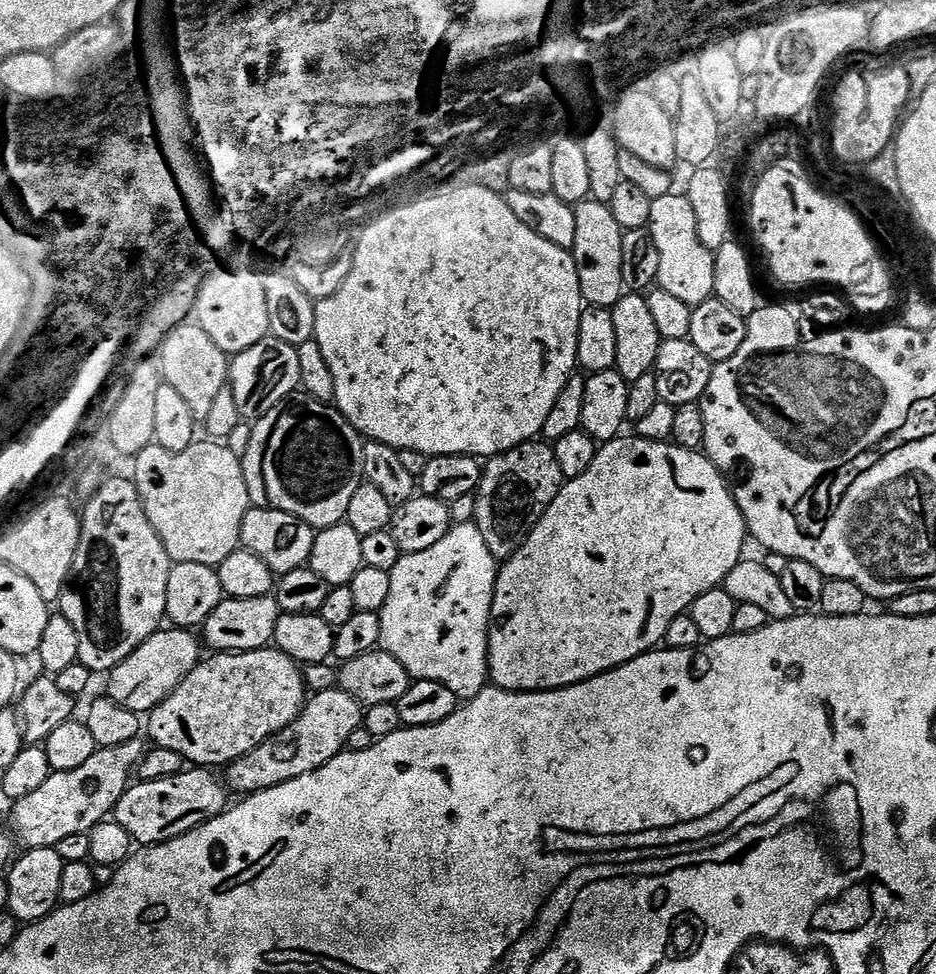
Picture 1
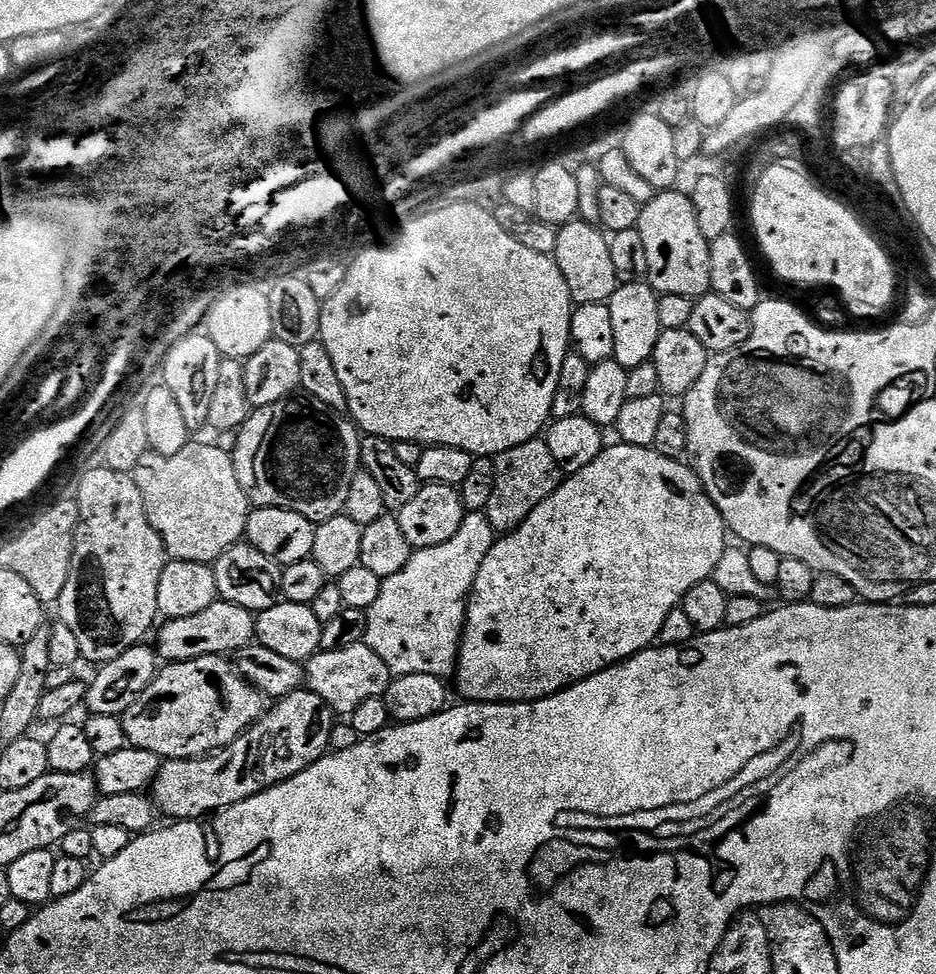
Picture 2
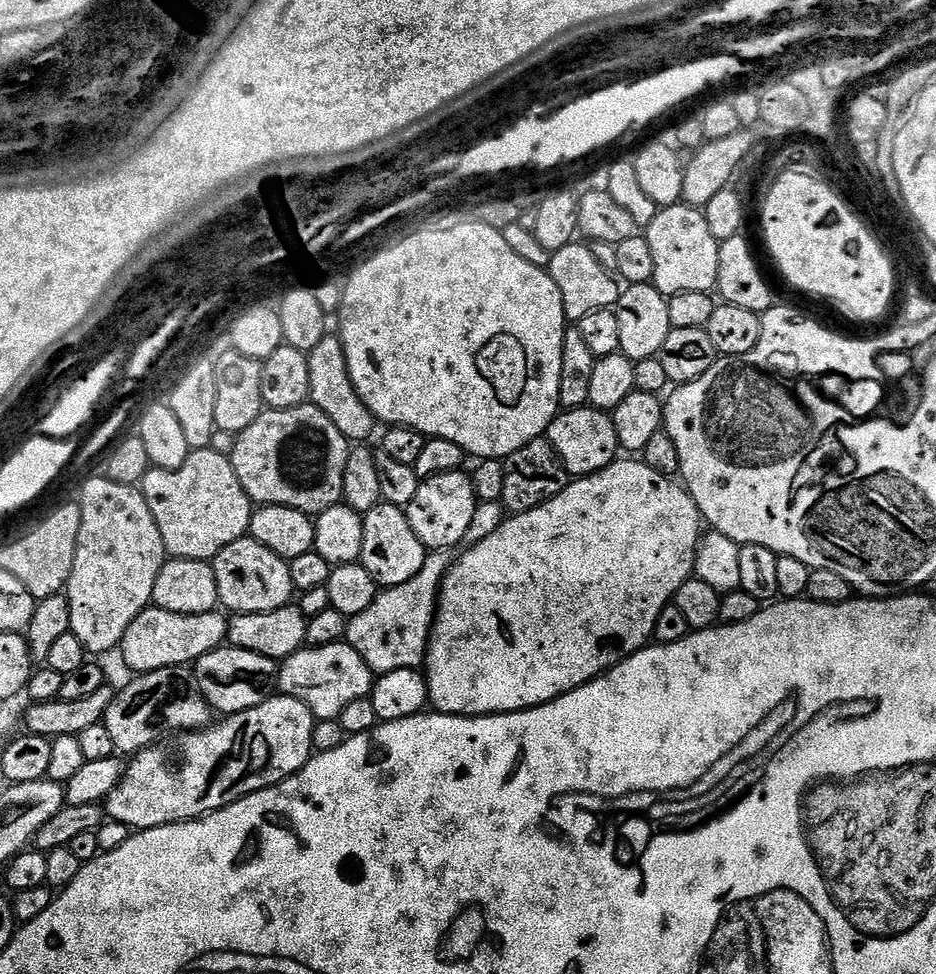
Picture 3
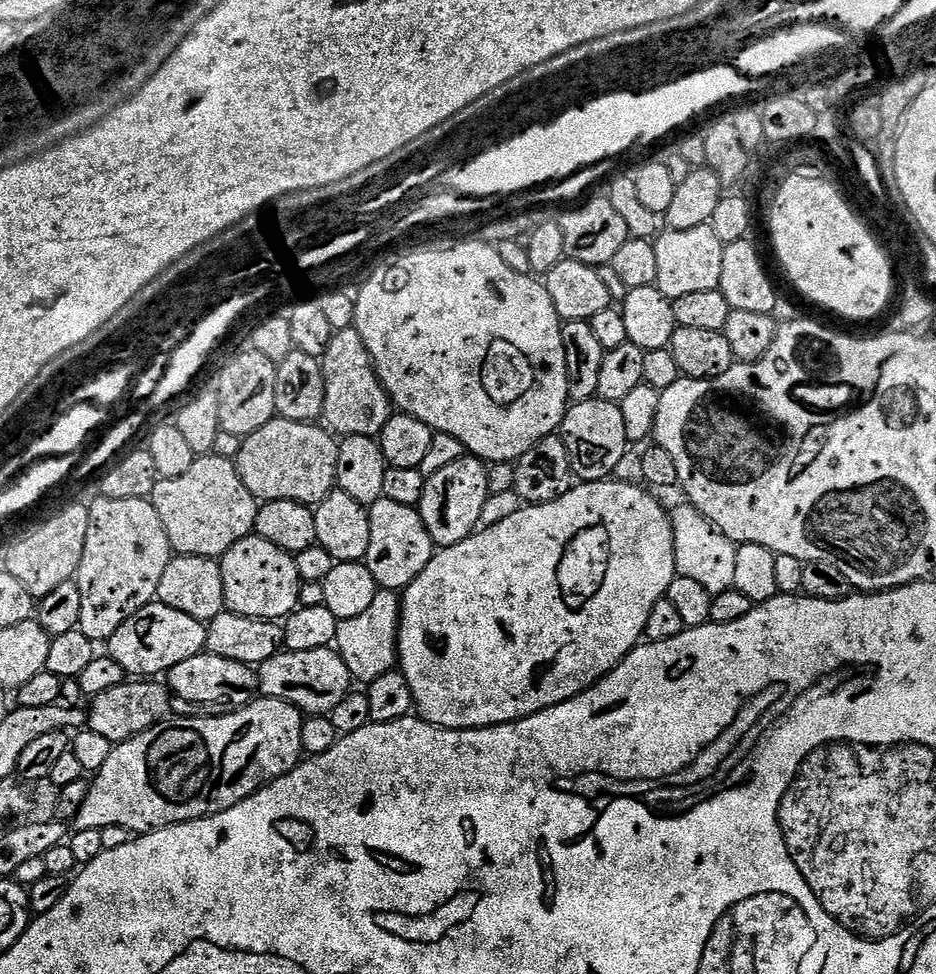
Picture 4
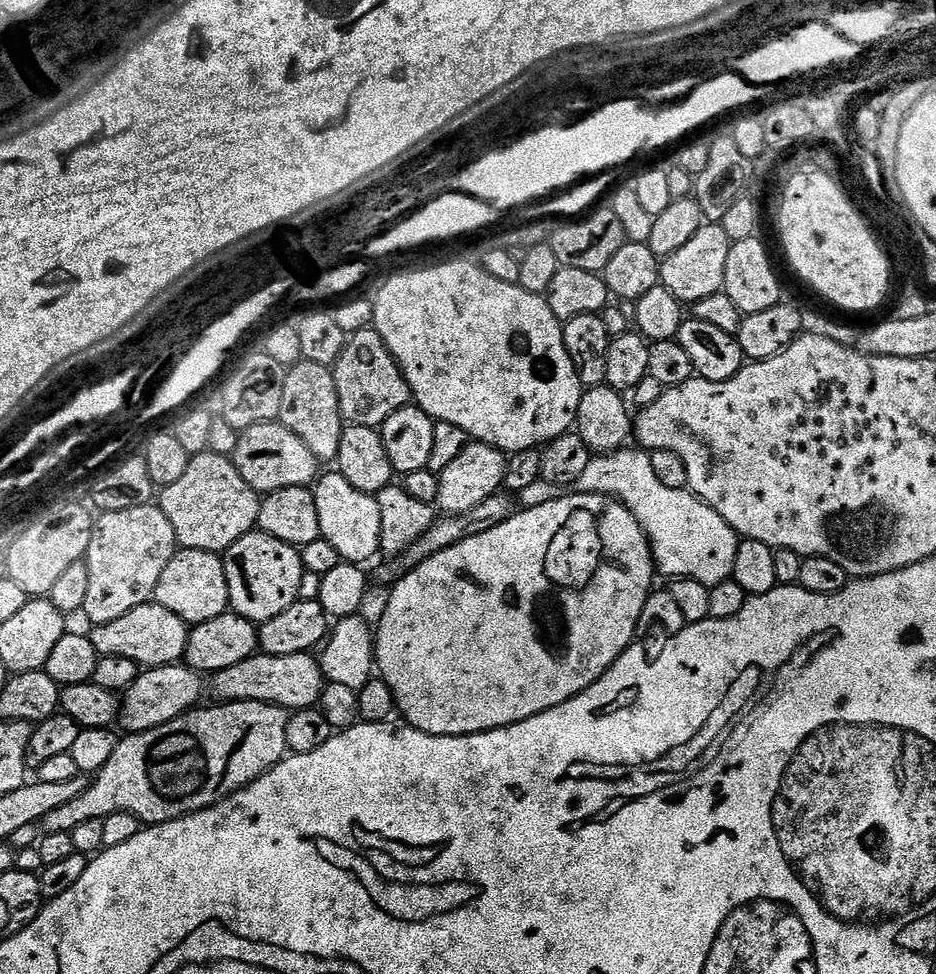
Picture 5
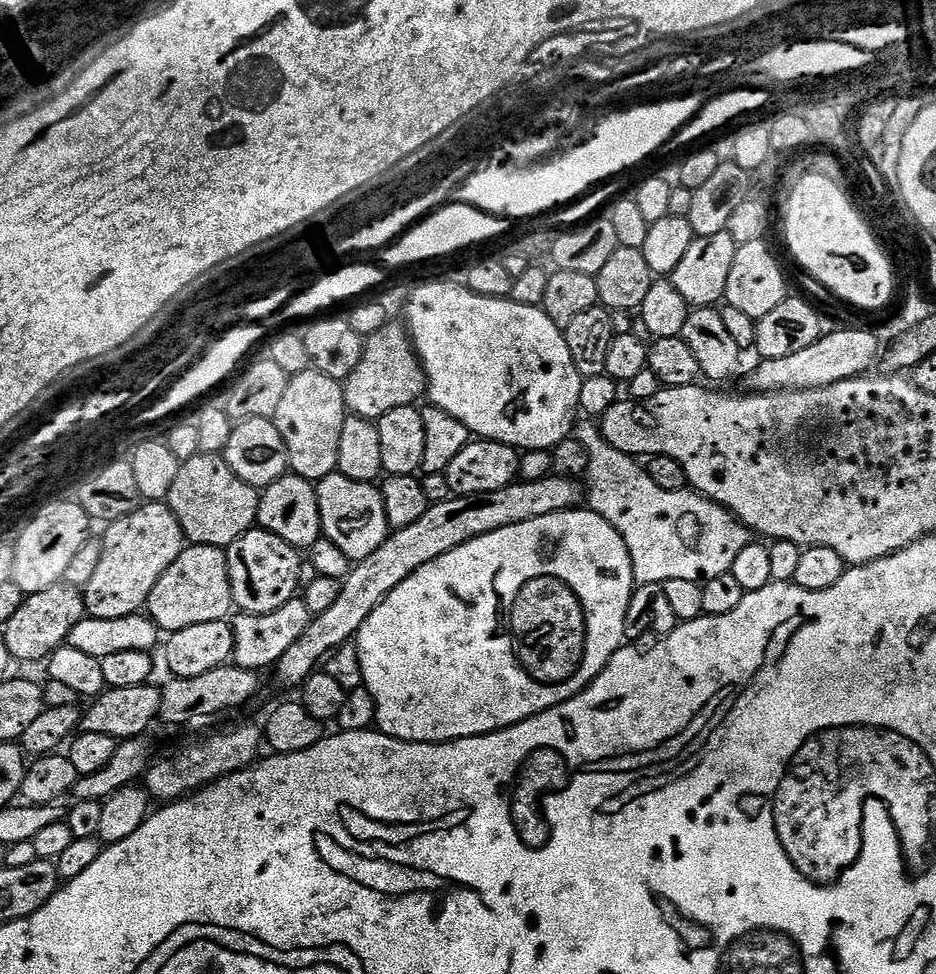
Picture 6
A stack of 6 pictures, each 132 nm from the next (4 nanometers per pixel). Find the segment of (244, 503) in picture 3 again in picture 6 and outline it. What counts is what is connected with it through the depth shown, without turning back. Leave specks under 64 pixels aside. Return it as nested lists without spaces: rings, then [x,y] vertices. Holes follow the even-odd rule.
[[[199,455],[181,463],[166,503],[182,526],[185,541],[227,549],[256,524],[260,497],[230,470],[223,455]]]

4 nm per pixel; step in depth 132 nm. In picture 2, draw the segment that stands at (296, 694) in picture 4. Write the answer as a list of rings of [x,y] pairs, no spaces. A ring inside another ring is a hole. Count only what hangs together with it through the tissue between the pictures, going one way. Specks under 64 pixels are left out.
[[[366,643],[346,646],[346,650],[323,650],[311,656],[306,662],[306,688],[307,691],[318,694],[322,702],[326,702],[333,713],[348,718],[366,698],[378,698],[388,691],[394,677],[391,670],[378,658],[374,650]]]

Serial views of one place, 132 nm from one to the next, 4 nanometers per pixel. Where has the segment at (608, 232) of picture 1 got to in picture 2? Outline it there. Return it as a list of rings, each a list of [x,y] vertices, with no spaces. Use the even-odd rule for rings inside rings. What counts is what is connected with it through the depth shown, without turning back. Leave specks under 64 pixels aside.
[[[581,218],[563,225],[559,229],[559,234],[554,259],[568,282],[568,289],[573,301],[577,305],[607,304],[618,287],[618,277],[609,237],[595,223],[588,223]]]

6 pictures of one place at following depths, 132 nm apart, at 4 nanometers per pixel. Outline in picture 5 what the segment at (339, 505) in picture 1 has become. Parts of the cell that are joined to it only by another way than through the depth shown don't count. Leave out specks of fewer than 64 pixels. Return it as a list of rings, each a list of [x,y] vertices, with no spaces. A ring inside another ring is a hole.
[[[279,422],[250,426],[246,431],[239,433],[237,448],[231,454],[230,459],[236,465],[238,474],[242,474],[242,478],[246,478],[246,482],[257,494],[267,494],[287,488],[307,488],[322,472],[321,461],[317,460],[314,454],[310,454],[310,448],[302,442],[302,438],[298,438],[298,434],[286,430],[286,426]]]

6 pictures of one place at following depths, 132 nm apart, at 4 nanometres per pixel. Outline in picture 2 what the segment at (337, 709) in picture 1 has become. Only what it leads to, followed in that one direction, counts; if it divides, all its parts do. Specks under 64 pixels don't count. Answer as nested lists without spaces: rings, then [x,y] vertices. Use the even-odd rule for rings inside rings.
[[[301,690],[281,696],[276,704],[265,711],[262,719],[247,728],[232,744],[212,753],[211,756],[195,756],[193,760],[164,760],[150,787],[150,795],[159,811],[173,821],[200,820],[204,815],[215,814],[234,806],[254,794],[264,792],[275,784],[286,782],[294,774],[306,770],[314,762],[323,758],[330,748],[330,734],[334,723],[334,713],[318,694]]]

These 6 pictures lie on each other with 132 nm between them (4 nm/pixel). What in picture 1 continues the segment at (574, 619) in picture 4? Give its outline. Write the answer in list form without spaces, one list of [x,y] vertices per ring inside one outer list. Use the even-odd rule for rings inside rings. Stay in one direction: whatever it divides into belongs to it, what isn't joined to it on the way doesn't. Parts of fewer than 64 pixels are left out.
[[[617,438],[607,441],[597,451],[594,462],[590,462],[590,470],[578,478],[567,481],[561,488],[558,498],[550,502],[542,518],[534,525],[531,532],[524,537],[521,546],[510,559],[499,565],[496,574],[496,589],[492,603],[493,625],[488,629],[488,674],[491,683],[502,690],[511,692],[549,692],[566,686],[574,686],[578,682],[586,682],[603,672],[614,670],[643,652],[653,651],[664,644],[666,630],[670,630],[670,622],[674,618],[685,615],[691,609],[694,598],[702,598],[706,590],[714,590],[723,585],[726,574],[738,566],[745,555],[744,540],[749,539],[748,527],[742,518],[742,510],[738,510],[738,502],[732,497],[724,475],[710,462],[703,451],[695,448],[683,448],[665,441],[624,440]]]

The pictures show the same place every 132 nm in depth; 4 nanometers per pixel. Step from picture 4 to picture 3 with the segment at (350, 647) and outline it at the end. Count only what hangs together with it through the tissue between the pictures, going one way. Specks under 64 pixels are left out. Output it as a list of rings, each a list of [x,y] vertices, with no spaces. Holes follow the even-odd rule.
[[[444,550],[429,551],[424,560],[422,570],[410,578],[410,582],[402,582],[402,586],[385,588],[377,591],[374,602],[362,610],[362,614],[351,617],[348,620],[346,643],[370,666],[374,674],[383,674],[390,670],[402,670],[403,668],[420,668],[423,665],[425,656],[428,655],[428,640],[432,636],[432,624],[436,620],[436,606],[440,599],[440,584],[444,581],[444,575],[452,566],[453,557]]]

